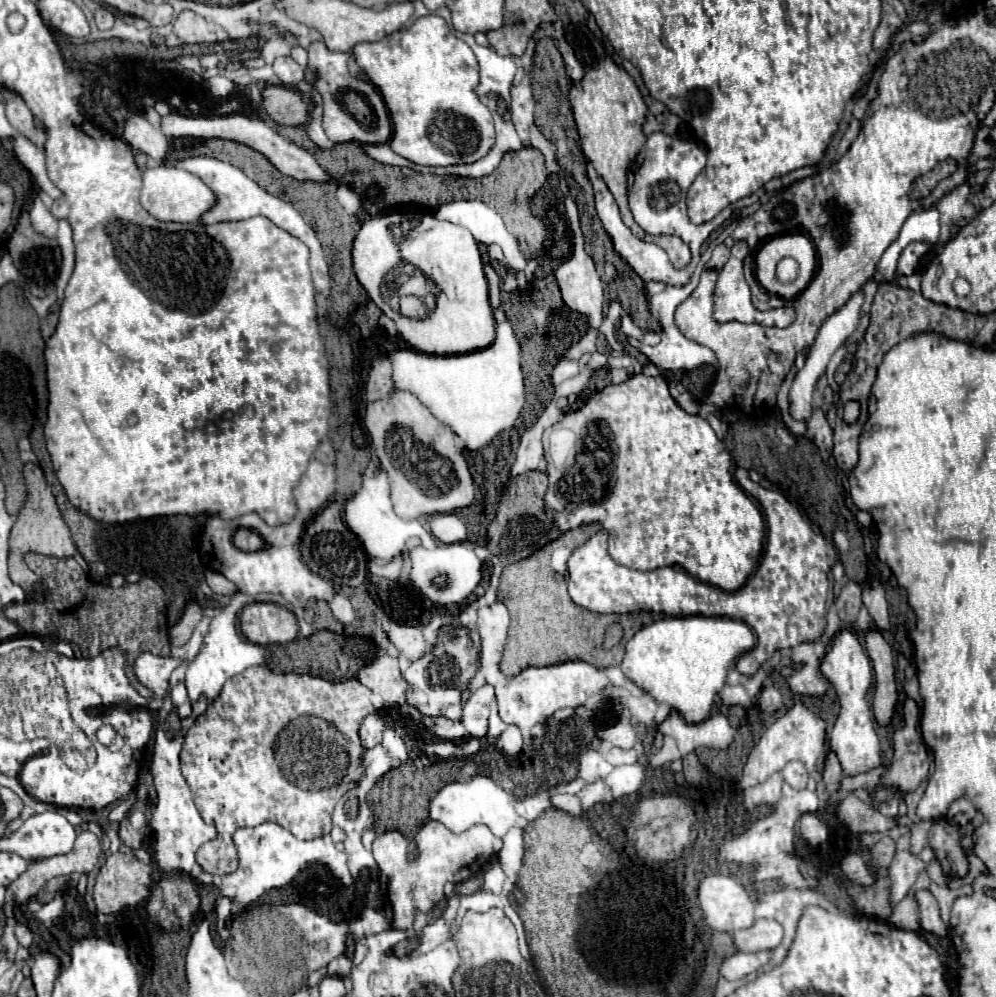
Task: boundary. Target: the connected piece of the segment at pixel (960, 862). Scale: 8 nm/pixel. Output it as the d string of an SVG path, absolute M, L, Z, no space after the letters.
M939 820L929 830L929 844L945 874L963 878L967 874L967 858L961 848L961 834L947 820Z

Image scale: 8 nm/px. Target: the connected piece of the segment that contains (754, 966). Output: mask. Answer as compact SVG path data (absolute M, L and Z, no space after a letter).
M735 952L733 956L725 958L719 974L725 980L739 980L745 978L747 974L759 970L761 966L765 966L771 958L771 952L755 952L755 954L745 954L745 952Z

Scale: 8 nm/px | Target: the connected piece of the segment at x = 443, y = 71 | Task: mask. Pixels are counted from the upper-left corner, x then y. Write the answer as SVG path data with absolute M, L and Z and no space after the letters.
M413 22L411 28L401 28L397 32L393 32L391 36L379 40L379 42L361 42L359 46L353 48L353 54L355 54L355 60L357 64L365 70L365 74L369 76L371 84L377 86L383 94L383 100L387 104L387 110L391 114L391 122L393 122L393 138L391 138L391 148L415 162L415 164L421 164L421 166L451 166L451 164L471 164L471 162L477 162L479 158L483 158L483 154L487 154L487 150L491 150L491 146L495 146L495 126L493 126L493 116L489 112L489 108L479 100L477 96L477 90L475 86L479 86L479 64L475 62L475 54L473 50L461 40L457 38L455 34L449 32L449 26L445 24L443 28L439 26L427 26L427 22Z

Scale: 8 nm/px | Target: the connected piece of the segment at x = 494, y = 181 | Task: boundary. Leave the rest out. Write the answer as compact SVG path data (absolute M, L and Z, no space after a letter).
M523 148L519 152L509 152L507 158L501 160L501 164L491 174L491 200L495 210L505 220L507 230L515 234L519 242L527 246L531 254L539 252L543 248L545 238L545 226L539 218L531 214L531 198L537 194L537 190L547 182L547 168L543 154L535 148Z

